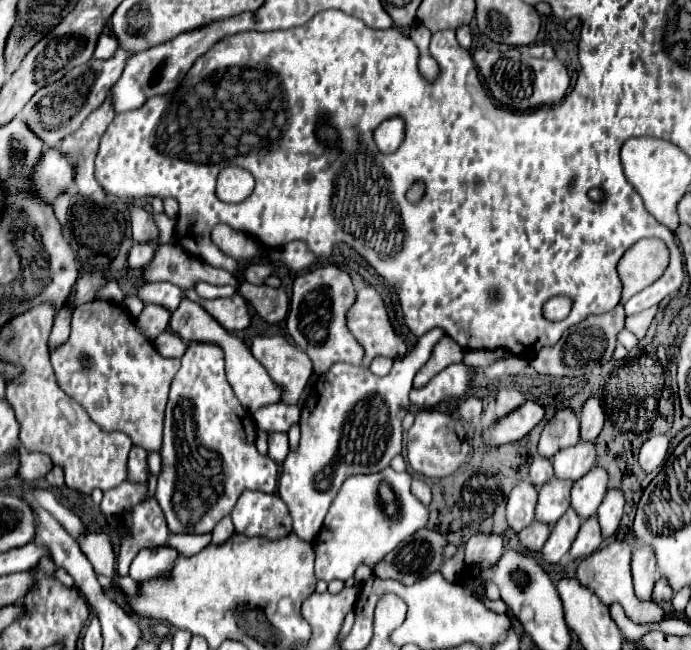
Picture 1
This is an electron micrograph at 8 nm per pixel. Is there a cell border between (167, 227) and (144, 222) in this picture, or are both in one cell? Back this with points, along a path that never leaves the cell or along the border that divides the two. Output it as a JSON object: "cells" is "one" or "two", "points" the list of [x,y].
{"cells":"two","points":[[152,212],[155,219],[155,224],[158,226],[159,229],[159,237],[157,238],[157,241]]}

